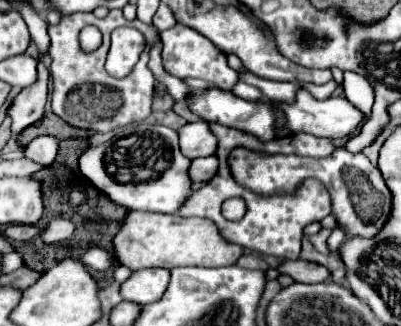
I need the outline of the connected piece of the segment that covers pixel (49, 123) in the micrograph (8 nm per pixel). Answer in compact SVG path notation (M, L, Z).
M44 113L44 117L40 121L36 121L34 125L26 127L20 135L18 135L18 145L24 147L24 143L30 143L34 137L38 135L52 135L56 139L68 139L74 131L74 127L70 127L68 123L64 123L58 115L54 113Z

